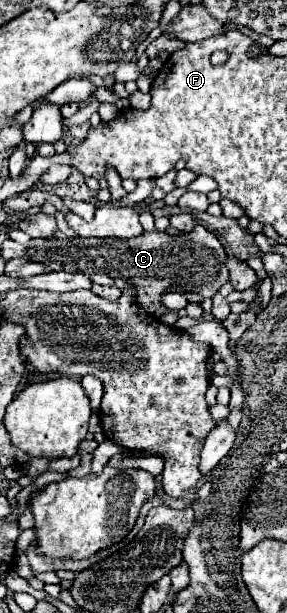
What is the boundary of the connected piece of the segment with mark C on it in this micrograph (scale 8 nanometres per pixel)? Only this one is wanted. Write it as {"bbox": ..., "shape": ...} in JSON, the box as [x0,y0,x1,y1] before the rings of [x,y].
{"bbox":[26,226,228,318],"shape":[[[196,226],[188,234],[170,236],[166,232],[144,232],[138,238],[68,238],[56,230],[54,238],[36,238],[26,244],[26,250],[36,250],[34,260],[46,264],[50,270],[64,270],[74,274],[108,274],[110,278],[122,278],[138,286],[138,304],[158,318],[158,300],[164,292],[194,292],[202,298],[212,298],[224,282],[228,282],[226,250],[220,240]]]}

